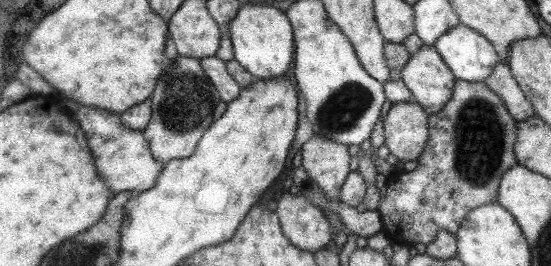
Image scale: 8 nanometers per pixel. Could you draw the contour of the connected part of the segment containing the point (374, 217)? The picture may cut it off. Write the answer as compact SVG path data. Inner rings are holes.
M340 200L339 202L329 202L325 206L325 210L337 214L350 233L355 233L357 236L368 238L383 230L380 214L377 210L359 212L356 207L349 206Z

